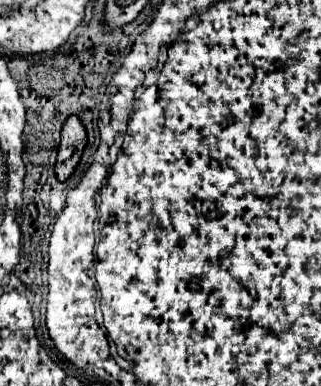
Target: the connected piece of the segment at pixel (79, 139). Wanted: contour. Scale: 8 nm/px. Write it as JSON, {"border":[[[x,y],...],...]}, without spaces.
{"border":[[[68,117],[62,127],[62,141],[58,147],[58,159],[54,165],[54,173],[58,181],[66,181],[76,163],[80,161],[80,155],[86,145],[86,131],[78,117]]]}

